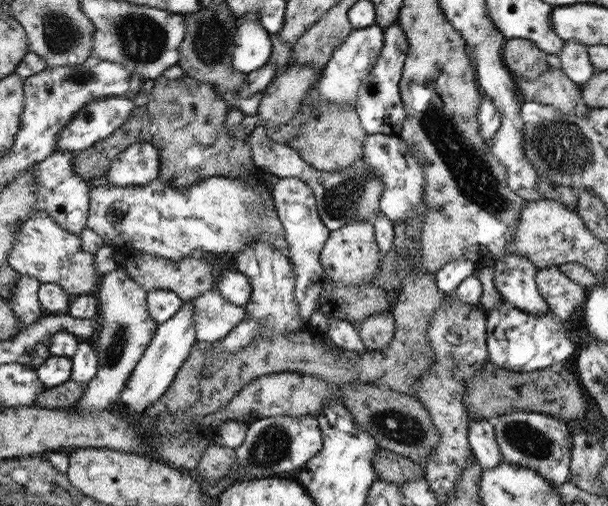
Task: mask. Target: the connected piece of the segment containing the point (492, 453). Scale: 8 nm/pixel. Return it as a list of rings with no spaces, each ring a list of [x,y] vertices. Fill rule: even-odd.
[[[470,420],[469,445],[472,447],[473,457],[481,465],[483,471],[492,469],[503,461],[492,421]]]

